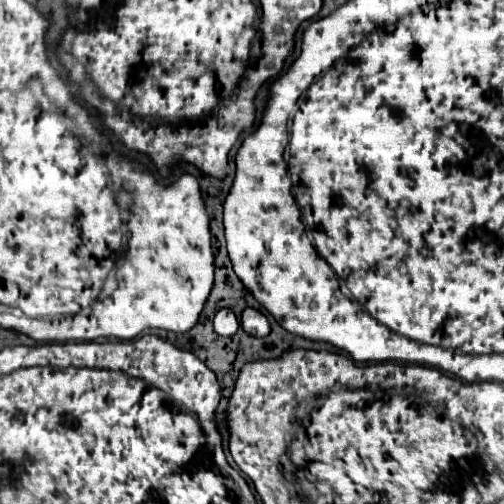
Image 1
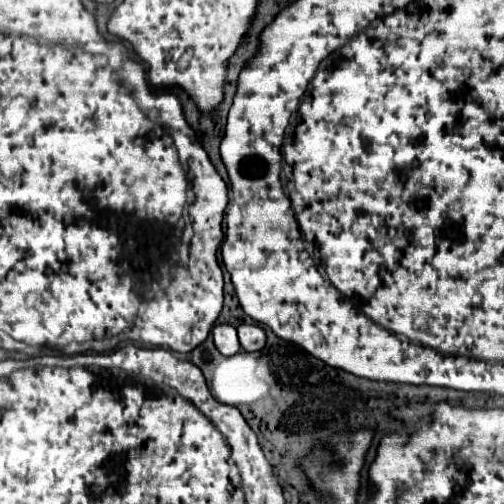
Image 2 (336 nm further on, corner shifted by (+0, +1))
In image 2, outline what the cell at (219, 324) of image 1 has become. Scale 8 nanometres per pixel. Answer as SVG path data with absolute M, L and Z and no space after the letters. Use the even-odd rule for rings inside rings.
M216 324L214 330L214 344L224 356L234 356L240 352L240 342L236 336L236 328L232 324Z

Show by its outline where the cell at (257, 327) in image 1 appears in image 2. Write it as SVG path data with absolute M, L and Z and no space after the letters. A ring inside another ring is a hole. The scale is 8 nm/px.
M240 324L238 338L240 338L240 344L246 352L262 350L266 344L266 332L256 324Z

